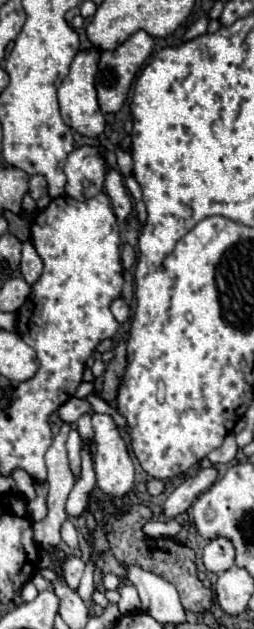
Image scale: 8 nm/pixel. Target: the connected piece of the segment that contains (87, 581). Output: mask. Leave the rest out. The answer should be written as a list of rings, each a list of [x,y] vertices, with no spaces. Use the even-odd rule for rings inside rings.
[[[89,560],[89,562],[87,562],[87,568],[85,568],[85,574],[83,574],[83,578],[81,578],[81,584],[79,584],[79,588],[77,588],[77,594],[79,594],[85,602],[91,600],[91,594],[93,594],[93,590],[95,590],[93,572],[95,572],[95,562]]]

